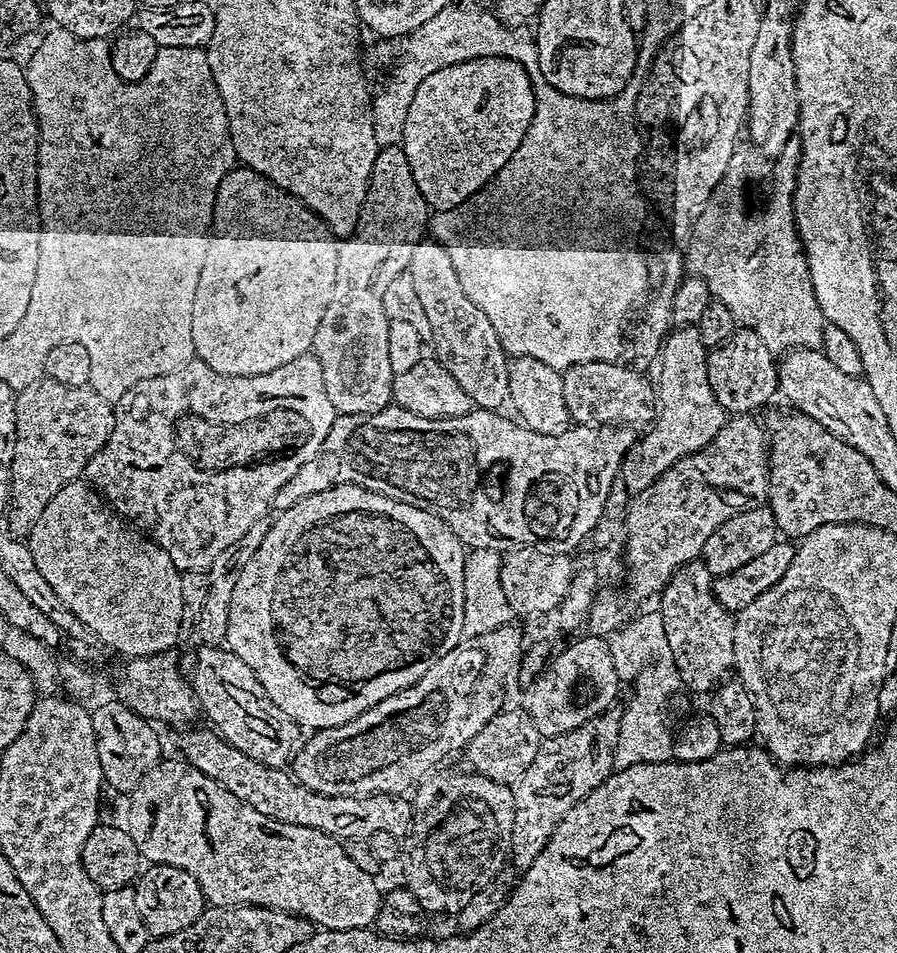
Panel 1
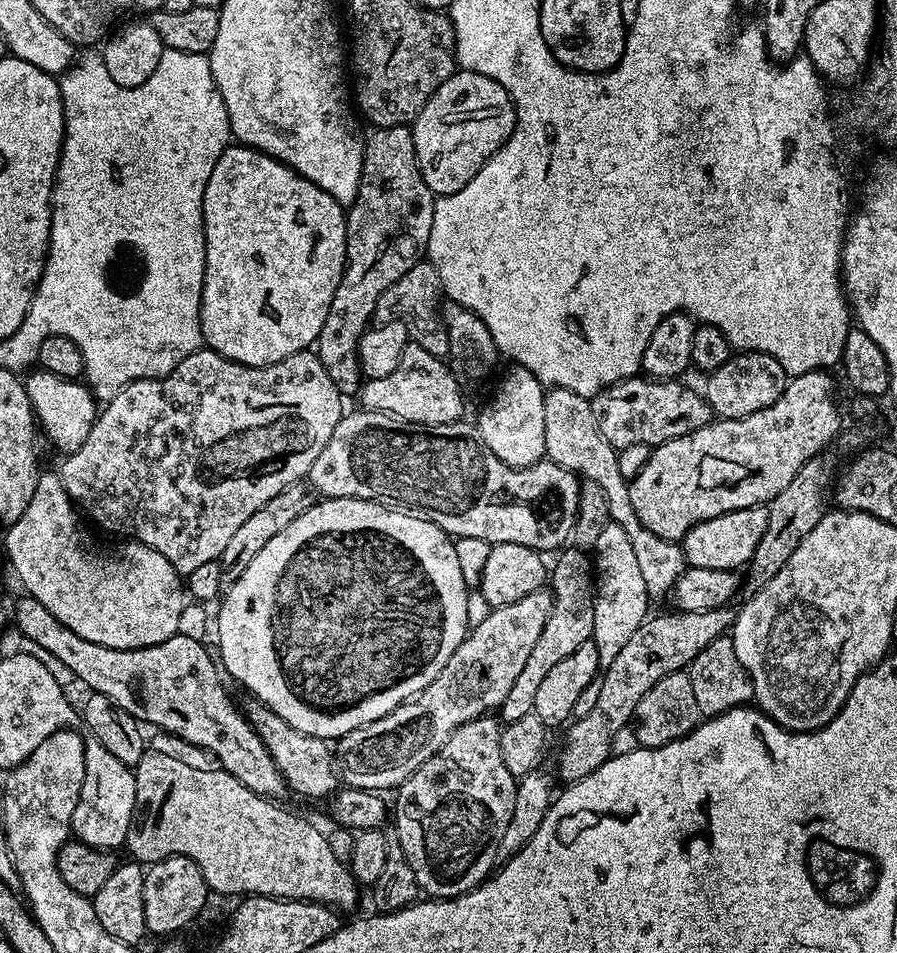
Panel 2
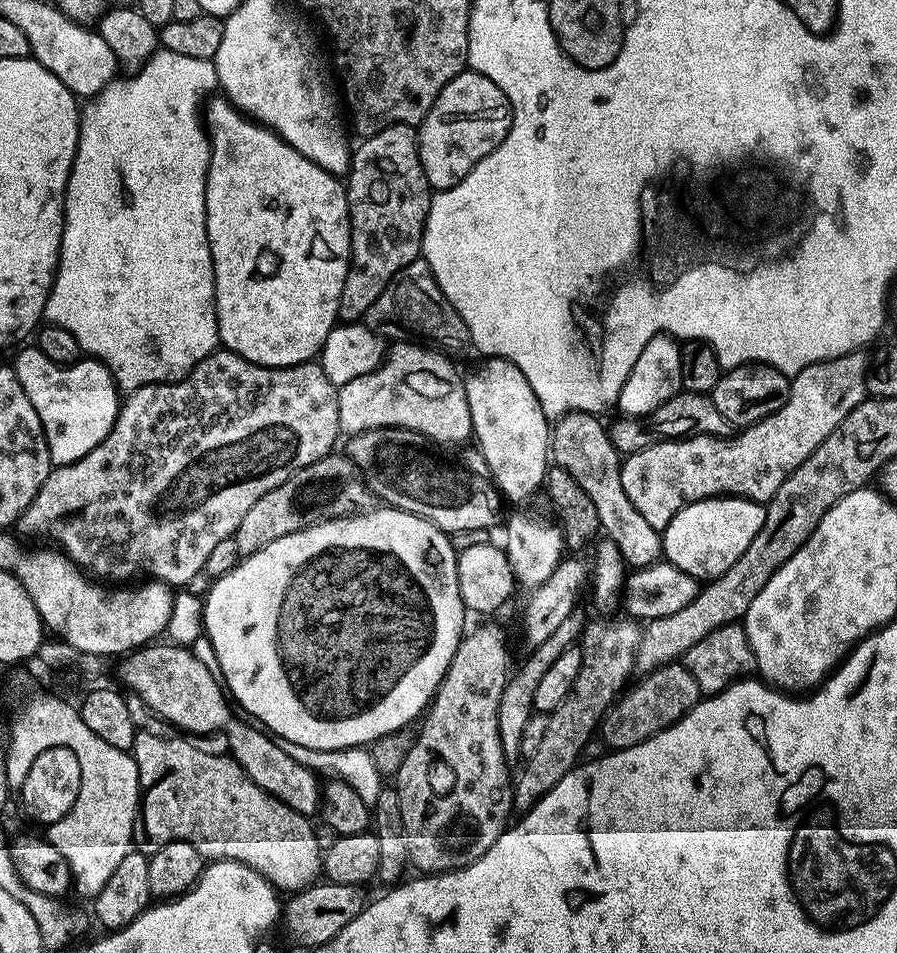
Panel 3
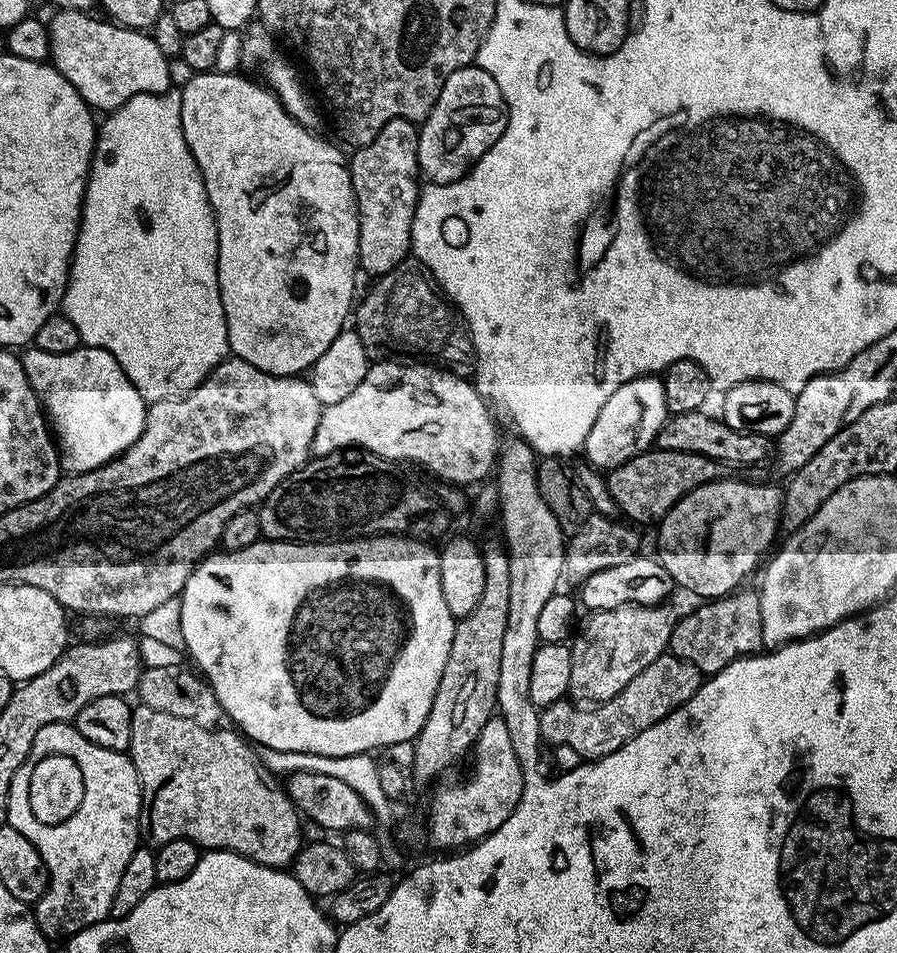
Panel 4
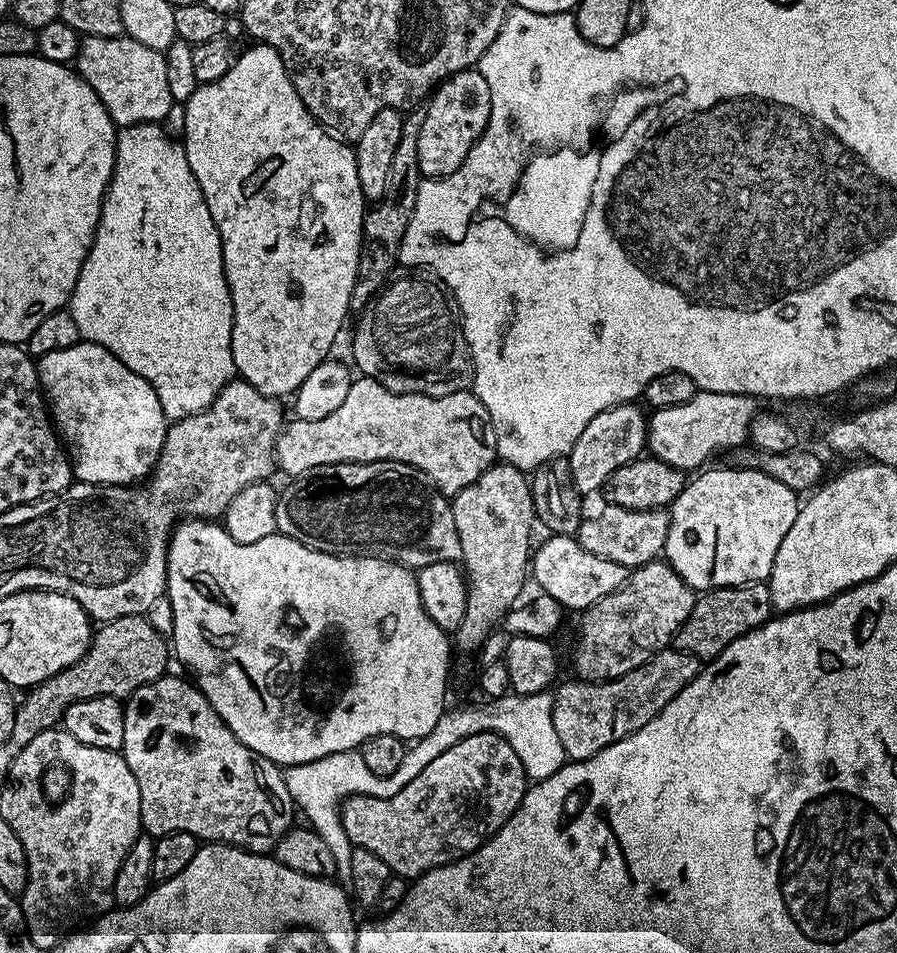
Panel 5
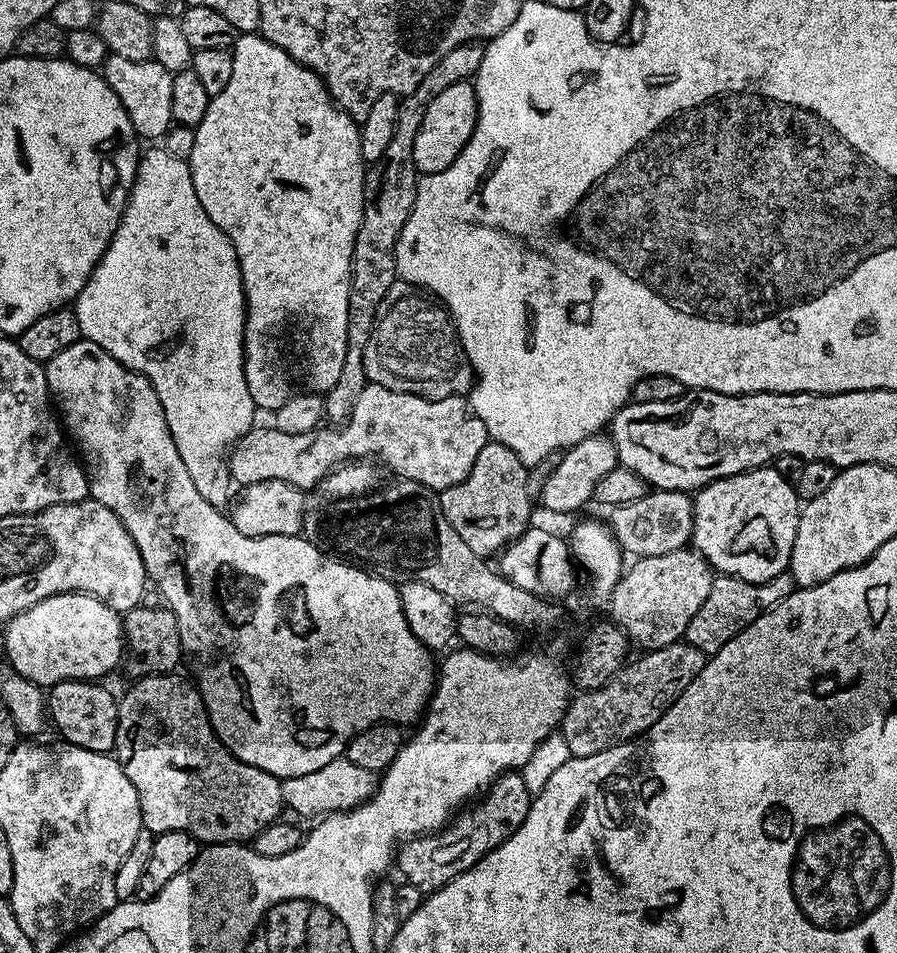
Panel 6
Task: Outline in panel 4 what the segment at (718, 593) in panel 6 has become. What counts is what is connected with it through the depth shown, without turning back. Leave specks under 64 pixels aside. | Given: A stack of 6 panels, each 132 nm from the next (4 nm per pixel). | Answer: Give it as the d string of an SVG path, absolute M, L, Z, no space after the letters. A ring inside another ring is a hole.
M737 590L729 592L726 596L705 599L693 612L688 612L677 619L676 625L672 627L668 652L673 656L690 662L705 677L710 677L716 672L721 672L730 662L734 662L743 656L757 655L764 648L762 642L762 602L759 591L744 592Z

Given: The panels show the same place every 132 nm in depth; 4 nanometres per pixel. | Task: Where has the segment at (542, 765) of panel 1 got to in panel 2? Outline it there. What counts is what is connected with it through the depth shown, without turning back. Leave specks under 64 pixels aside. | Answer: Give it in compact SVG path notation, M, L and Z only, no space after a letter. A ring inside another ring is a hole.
M731 607L715 608L705 612L673 610L669 616L654 616L646 619L644 624L634 631L634 636L619 651L618 656L614 658L614 662L611 662L609 666L603 669L598 680L600 693L597 694L592 709L581 720L573 719L567 725L567 728L569 727L568 733L564 736L564 745L560 748L560 757L556 760L556 768L560 771L560 776L564 779L564 782L581 780L586 778L586 774L598 770L598 766L602 766L602 762L606 762L609 756L613 755L614 734L618 734L618 730L627 728L633 723L636 707L638 702L642 702L646 690L650 690L650 686L654 686L654 682L666 678L666 674L687 669L697 654L702 650L706 650L706 646L710 646L710 642L714 642L714 638L725 635L736 621L736 612Z

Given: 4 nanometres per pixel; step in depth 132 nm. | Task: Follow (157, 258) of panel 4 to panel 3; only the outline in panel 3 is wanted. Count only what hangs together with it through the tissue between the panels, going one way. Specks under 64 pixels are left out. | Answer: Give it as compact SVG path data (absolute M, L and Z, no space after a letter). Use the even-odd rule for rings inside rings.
M161 47L148 57L139 71L128 78L129 80L113 79L111 84L107 84L101 92L91 97L85 103L88 105L85 108L83 105L80 112L80 137L76 143L76 157L72 159L68 184L64 188L64 229L60 235L60 254L56 261L52 289L48 291L48 301L44 304L42 313L49 325L70 330L81 353L107 366L116 381L117 389L124 394L137 392L147 384L172 383L172 379L168 377L172 362L172 330L218 330L214 270L204 213L204 187L212 148L208 144L208 134L202 119L202 105L209 93L217 87L216 65L212 60L174 54Z

